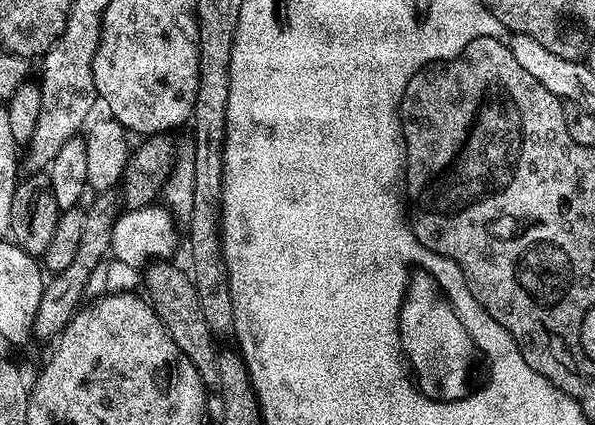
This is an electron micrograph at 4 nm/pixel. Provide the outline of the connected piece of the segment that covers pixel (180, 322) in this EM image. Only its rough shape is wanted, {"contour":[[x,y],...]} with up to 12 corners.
{"contour":[[168,259],[143,270],[144,293],[202,384],[220,385],[216,339],[193,278]]}

